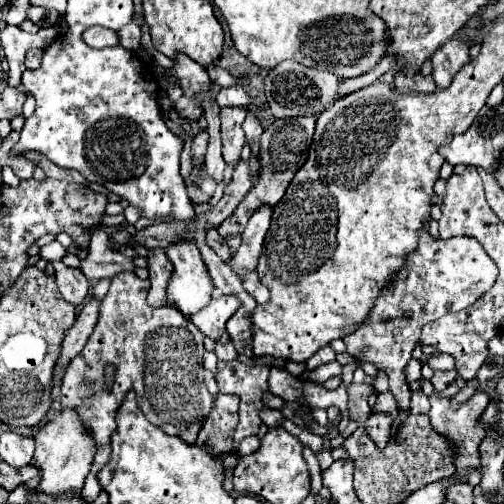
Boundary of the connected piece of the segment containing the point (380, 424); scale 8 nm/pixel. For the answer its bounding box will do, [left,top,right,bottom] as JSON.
[367,416,393,446]

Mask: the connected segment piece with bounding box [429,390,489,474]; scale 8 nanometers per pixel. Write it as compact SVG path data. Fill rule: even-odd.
M433 390L429 396L429 402L431 402L429 418L431 418L433 428L439 434L449 436L457 446L457 458L455 458L457 474L467 474L471 466L479 466L479 444L481 444L481 438L485 438L485 434L487 434L487 430L481 424L481 416L489 404L487 394L483 390L477 390L465 404L461 404L459 408L453 408L449 398L443 398L437 390Z

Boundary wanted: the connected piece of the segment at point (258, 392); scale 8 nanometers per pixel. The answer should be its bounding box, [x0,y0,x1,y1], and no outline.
[215,360,269,450]

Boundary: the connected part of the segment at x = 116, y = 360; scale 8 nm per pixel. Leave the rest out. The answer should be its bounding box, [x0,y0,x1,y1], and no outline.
[61,272,213,502]

